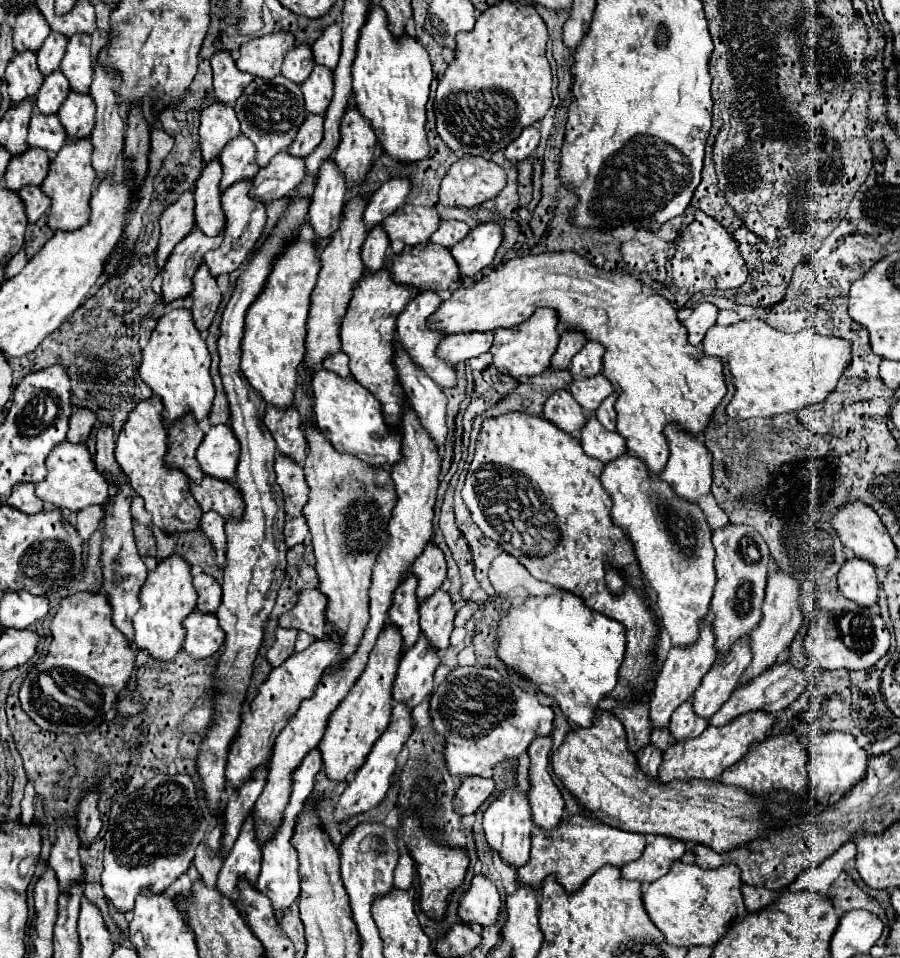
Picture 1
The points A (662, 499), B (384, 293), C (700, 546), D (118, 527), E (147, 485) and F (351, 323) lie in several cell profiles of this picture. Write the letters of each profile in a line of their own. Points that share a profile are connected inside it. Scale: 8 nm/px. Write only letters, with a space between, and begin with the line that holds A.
A C
B F
D
E

